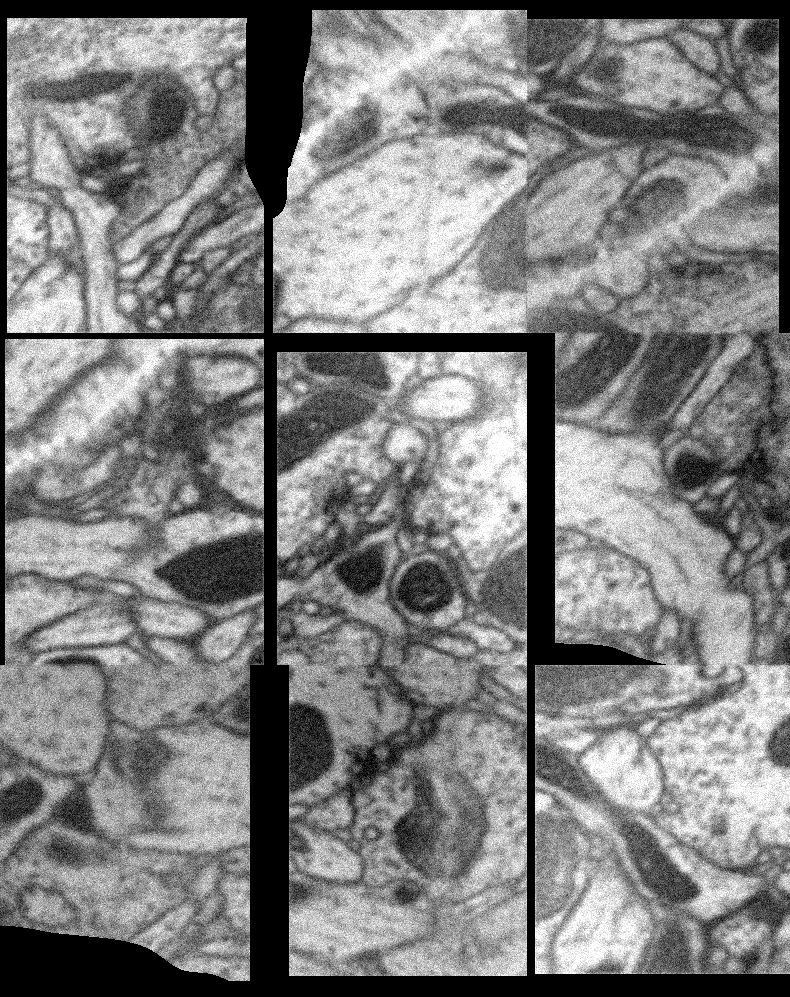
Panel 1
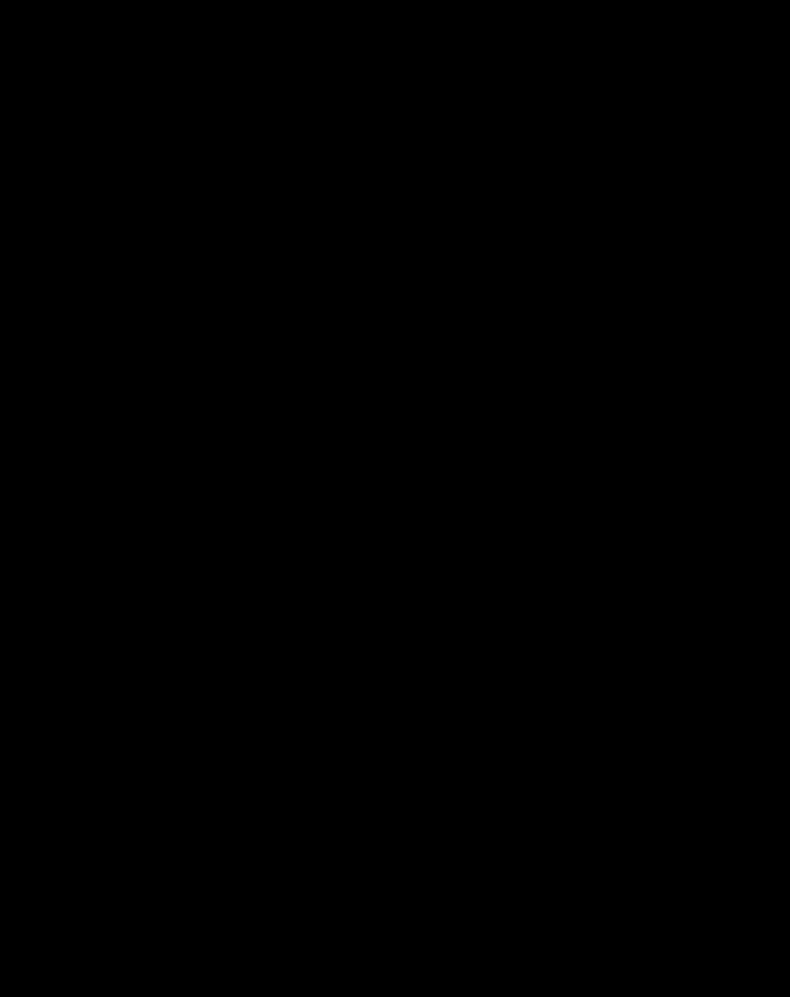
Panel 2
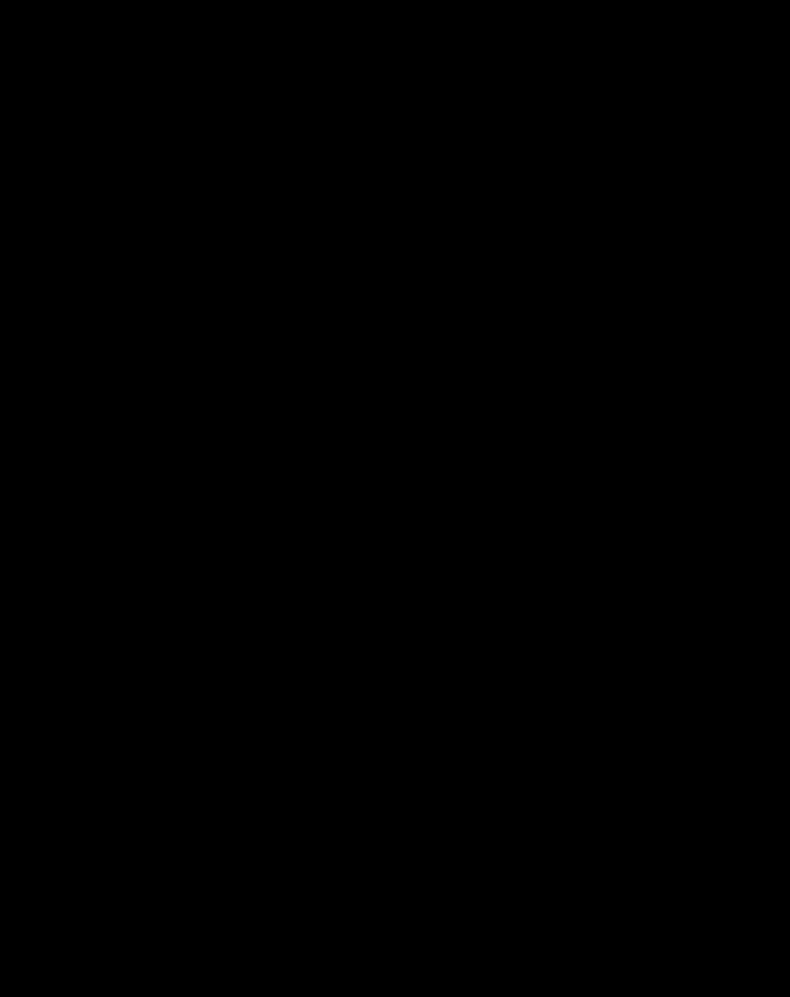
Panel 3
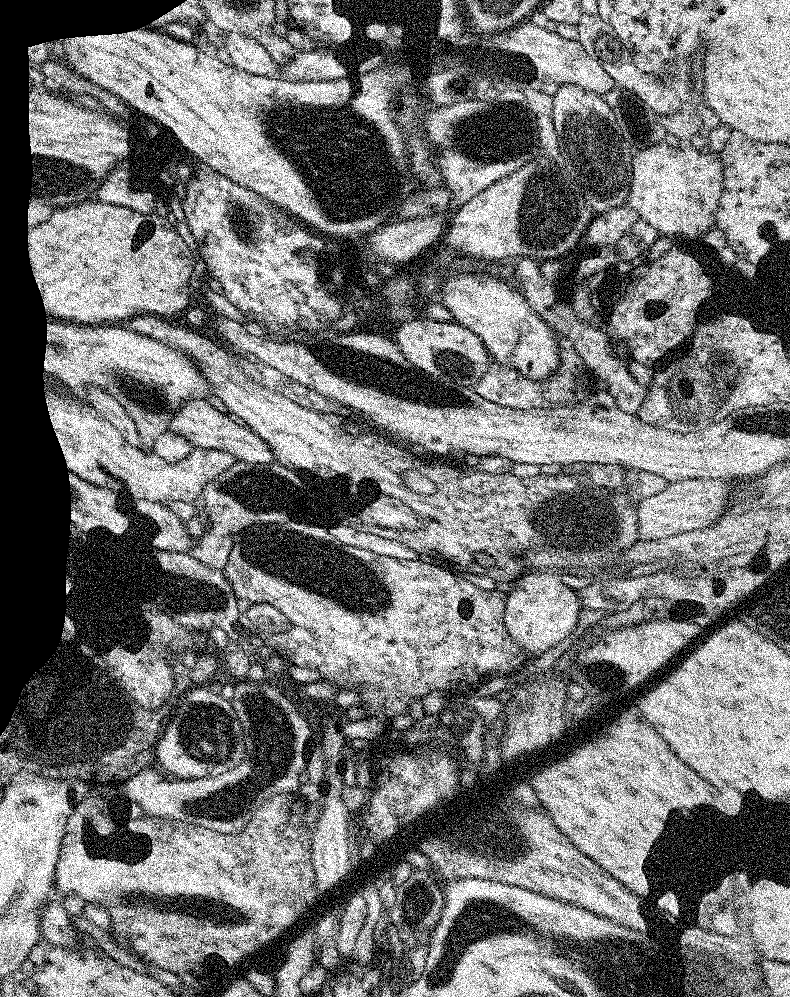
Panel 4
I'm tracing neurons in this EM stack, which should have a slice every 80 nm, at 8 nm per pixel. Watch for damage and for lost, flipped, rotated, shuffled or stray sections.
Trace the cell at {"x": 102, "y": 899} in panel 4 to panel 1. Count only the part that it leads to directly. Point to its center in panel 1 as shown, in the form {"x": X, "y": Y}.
{"x": 69, "y": 60}

